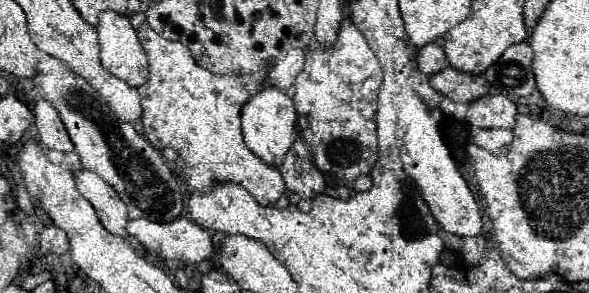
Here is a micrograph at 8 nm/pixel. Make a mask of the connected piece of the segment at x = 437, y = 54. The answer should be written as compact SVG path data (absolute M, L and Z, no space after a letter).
M427 43L425 47L421 47L419 57L417 57L417 67L425 75L433 75L433 73L449 67L443 47L439 47L437 43Z

